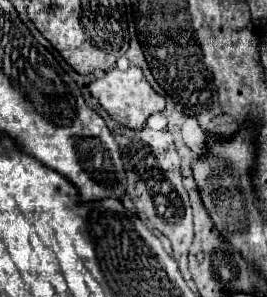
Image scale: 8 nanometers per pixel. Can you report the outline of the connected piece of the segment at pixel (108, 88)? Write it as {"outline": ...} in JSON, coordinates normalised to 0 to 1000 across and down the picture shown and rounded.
{"outline":[[[494,222],[472,242],[449,242],[442,229],[419,229],[412,242],[397,242],[390,263],[360,263],[337,283],[337,316],[375,343],[375,357],[457,424],[472,431],[539,431],[547,397],[607,377],[614,370],[614,330],[599,316],[584,316],[584,303],[547,276],[539,249],[524,229]]]}

